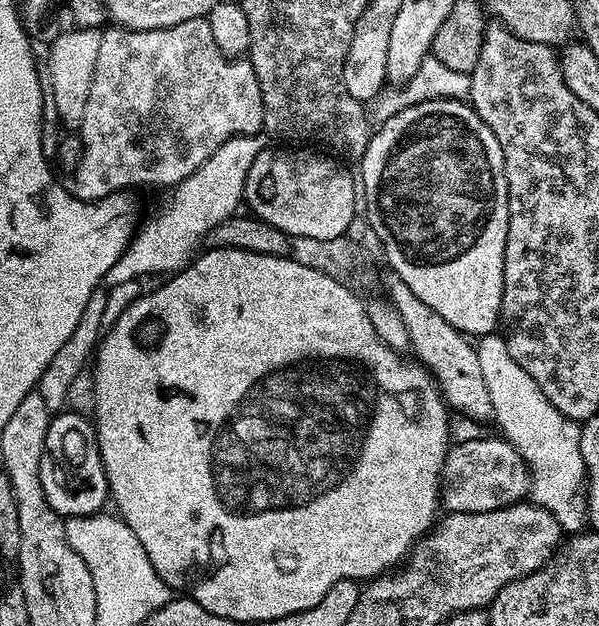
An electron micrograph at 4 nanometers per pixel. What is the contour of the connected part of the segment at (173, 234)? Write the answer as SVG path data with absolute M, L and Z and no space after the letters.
M240 133L238 137L231 137L225 143L221 143L221 147L217 147L217 151L213 151L213 155L209 159L205 159L201 168L193 171L193 175L189 175L174 186L172 193L175 194L172 195L171 201L165 202L144 225L142 222L136 228L135 235L127 244L127 250L121 255L121 259L117 259L117 263L113 263L113 267L109 267L105 278L106 284L112 286L130 280L147 279L150 273L170 275L178 273L180 269L184 268L196 256L197 250L200 248L198 245L204 244L207 233L213 231L213 227L217 227L217 223L236 216L238 209L235 208L243 201L243 188L245 179L249 175L249 167L253 167L253 159L257 159L257 155L263 149L268 148L268 145L268 138L259 133Z

